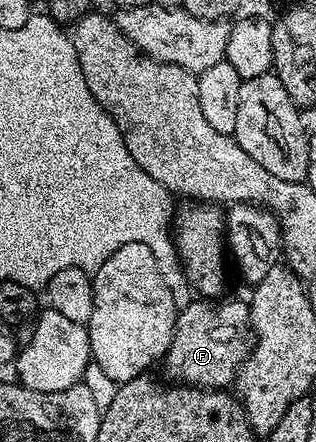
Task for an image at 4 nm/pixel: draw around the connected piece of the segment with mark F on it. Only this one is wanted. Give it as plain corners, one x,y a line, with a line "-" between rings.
193,300
188,306
182,307
175,316
175,331
173,332
173,340
170,348
167,349
165,357
162,359
161,366
167,369
167,374
172,383
182,384
184,386
197,386
201,390
219,390
232,385
235,373
239,371
239,367
243,365
243,359
249,353
249,335
251,329
251,307
246,301
243,302
223,302
224,300

